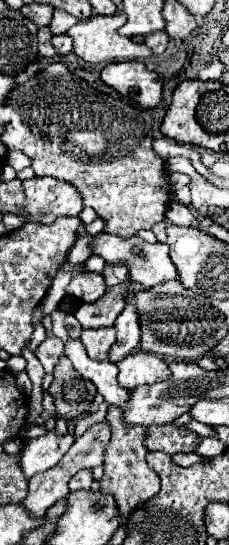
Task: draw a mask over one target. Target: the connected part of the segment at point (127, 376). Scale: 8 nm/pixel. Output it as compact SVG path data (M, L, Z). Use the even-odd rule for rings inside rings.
M134 352L124 360L120 360L116 366L120 370L118 382L126 390L132 390L142 384L156 384L172 376L168 362L148 352Z

